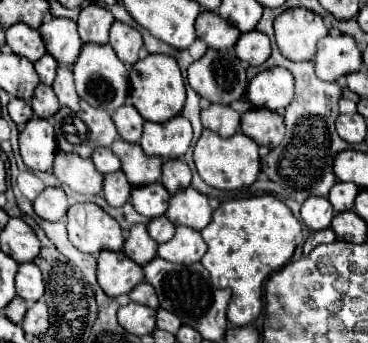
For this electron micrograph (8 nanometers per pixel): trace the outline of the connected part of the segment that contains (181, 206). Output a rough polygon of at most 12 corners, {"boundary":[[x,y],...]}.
{"boundary":[[185,187],[165,215],[173,225],[201,231],[213,211],[203,193]]}

